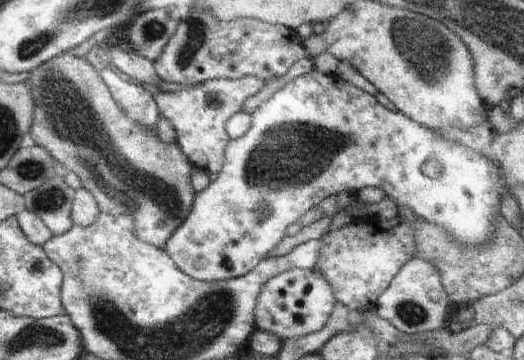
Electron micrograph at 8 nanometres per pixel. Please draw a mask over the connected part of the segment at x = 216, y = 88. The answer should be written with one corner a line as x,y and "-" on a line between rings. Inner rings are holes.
257,76
239,79
209,80
181,91
157,92
152,94
158,112
165,117
176,133
176,142
193,168
205,173
217,173
224,162
224,151
230,137
225,132
225,123
243,109
243,103
259,93
267,82

